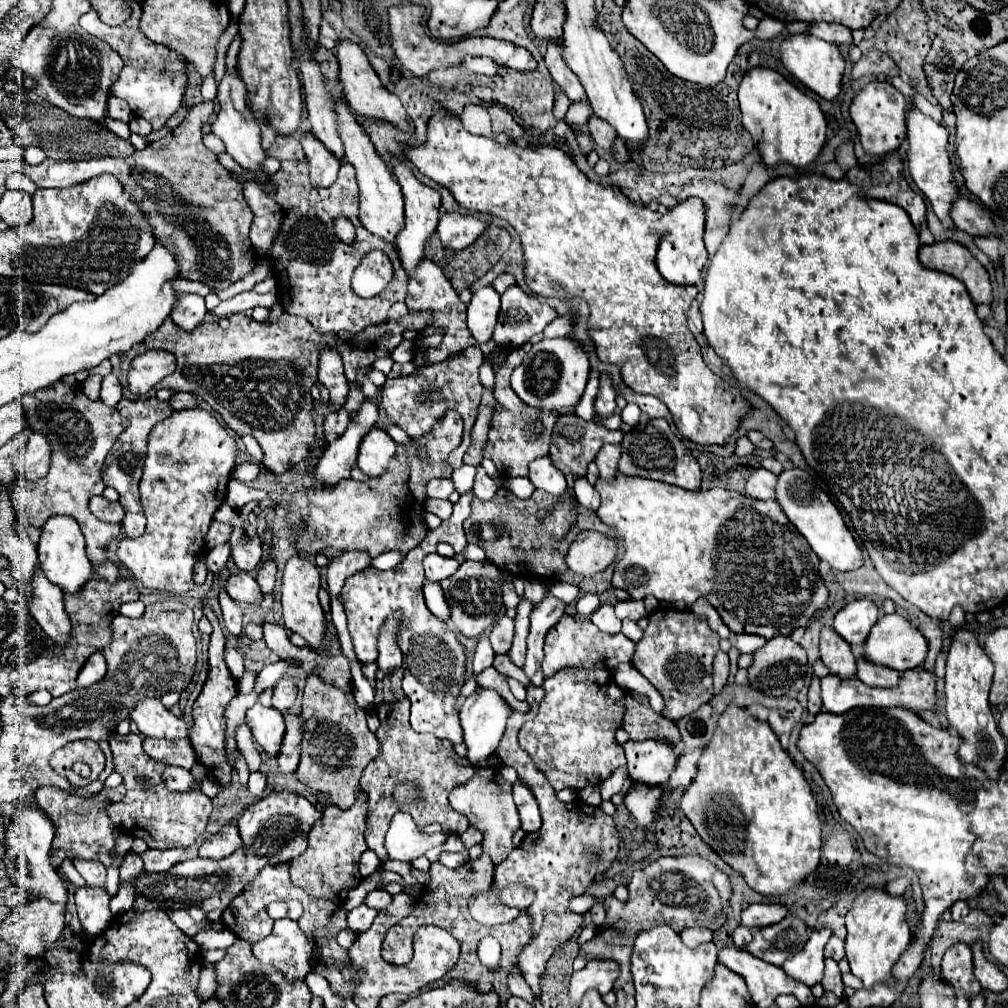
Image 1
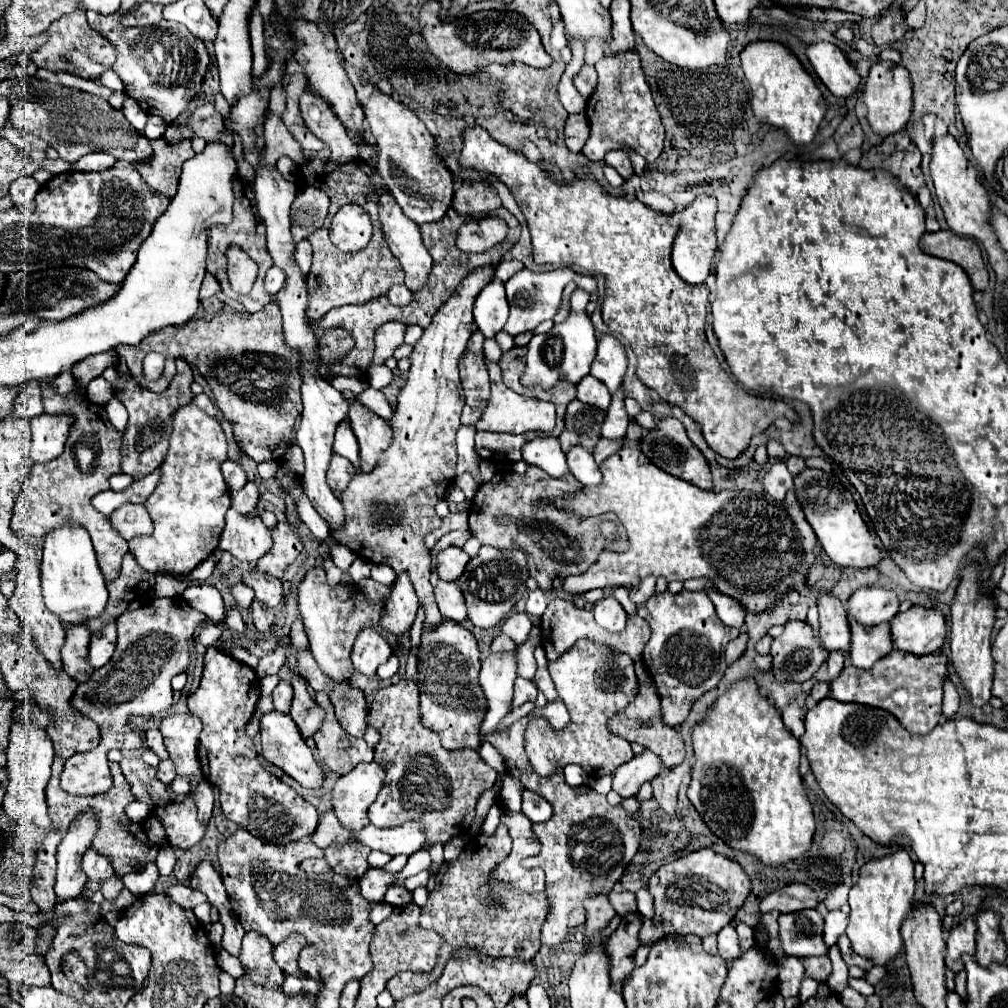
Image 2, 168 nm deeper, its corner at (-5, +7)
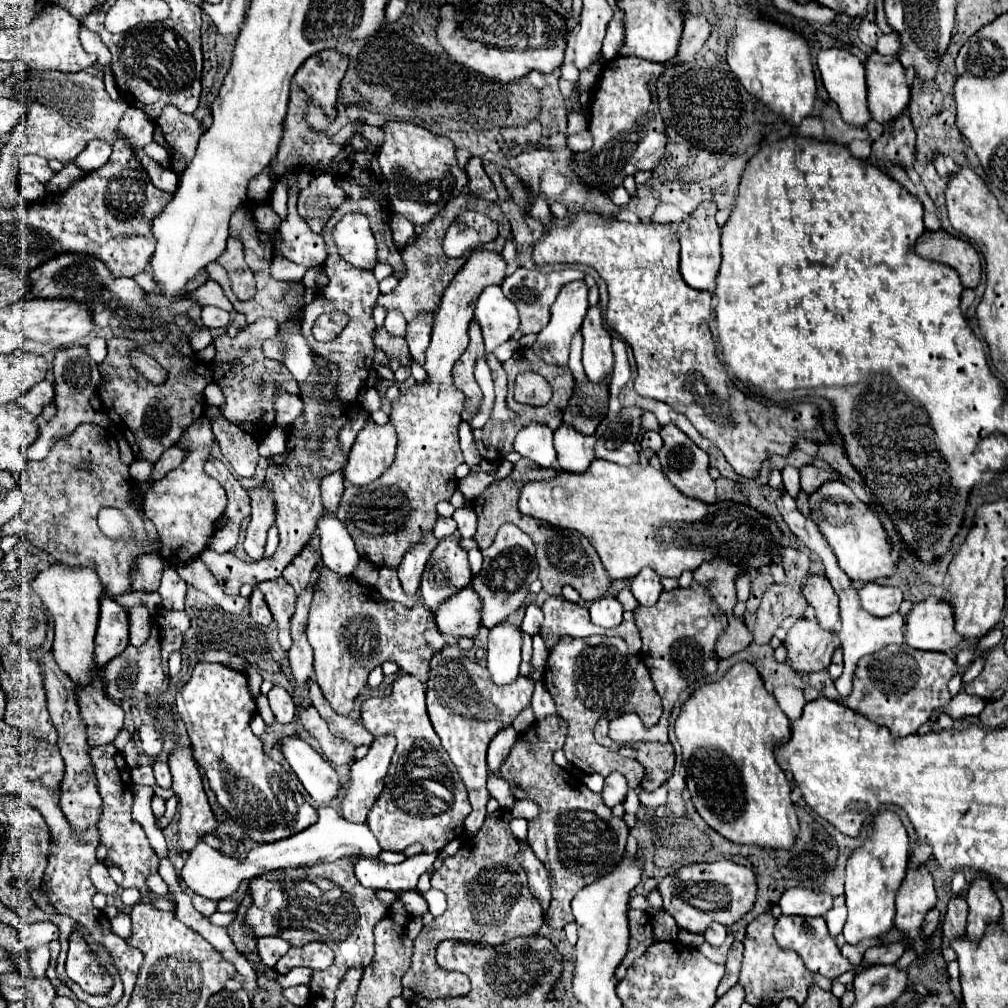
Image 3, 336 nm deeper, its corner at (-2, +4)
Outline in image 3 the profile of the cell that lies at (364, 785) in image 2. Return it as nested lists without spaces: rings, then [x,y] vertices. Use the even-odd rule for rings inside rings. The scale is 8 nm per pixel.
[[[376,738],[368,754],[352,764],[348,794],[342,800],[342,816],[348,822],[366,822],[366,814],[384,788],[384,778],[394,752],[394,738]]]

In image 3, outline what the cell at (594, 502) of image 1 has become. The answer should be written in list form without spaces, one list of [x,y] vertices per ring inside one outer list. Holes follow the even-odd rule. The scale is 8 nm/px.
[[[560,426],[554,432],[554,448],[558,452],[558,464],[564,472],[582,474],[594,460],[594,436],[582,436],[570,426]]]

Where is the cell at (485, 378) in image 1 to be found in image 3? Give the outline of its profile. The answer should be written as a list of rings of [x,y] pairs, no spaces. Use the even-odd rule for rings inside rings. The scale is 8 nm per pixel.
[[[510,338],[508,342],[504,342],[504,344],[500,344],[496,350],[494,350],[494,356],[500,360],[500,362],[506,362],[512,354],[514,354],[514,350],[518,348],[518,342],[514,340],[514,338]]]

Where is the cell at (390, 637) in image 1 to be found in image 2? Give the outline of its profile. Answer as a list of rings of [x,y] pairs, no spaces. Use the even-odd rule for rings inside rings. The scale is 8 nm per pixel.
[[[399,575],[393,591],[385,603],[387,615],[383,617],[383,627],[391,631],[397,639],[403,639],[409,633],[409,627],[415,621],[417,609],[419,609],[419,599],[415,589],[411,587],[409,575]]]

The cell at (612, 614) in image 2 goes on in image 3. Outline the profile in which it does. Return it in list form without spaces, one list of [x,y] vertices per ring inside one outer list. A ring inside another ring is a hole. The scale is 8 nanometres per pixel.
[[[602,596],[590,604],[590,618],[596,626],[616,628],[622,622],[622,604],[614,596]]]

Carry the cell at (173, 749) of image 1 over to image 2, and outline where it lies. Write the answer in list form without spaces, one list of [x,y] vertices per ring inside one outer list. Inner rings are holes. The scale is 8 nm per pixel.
[[[149,729],[145,735],[145,745],[159,757],[159,759],[169,759],[169,753],[163,745],[163,737],[159,733],[159,729]]]

